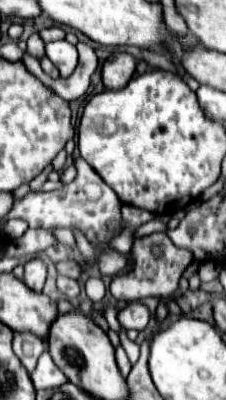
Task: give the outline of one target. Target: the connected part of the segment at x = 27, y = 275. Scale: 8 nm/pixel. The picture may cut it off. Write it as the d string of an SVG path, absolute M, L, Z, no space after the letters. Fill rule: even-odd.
M34 259L30 263L24 265L24 283L34 289L34 291L42 291L44 287L44 281L46 281L46 275L48 275L48 267L42 259Z

